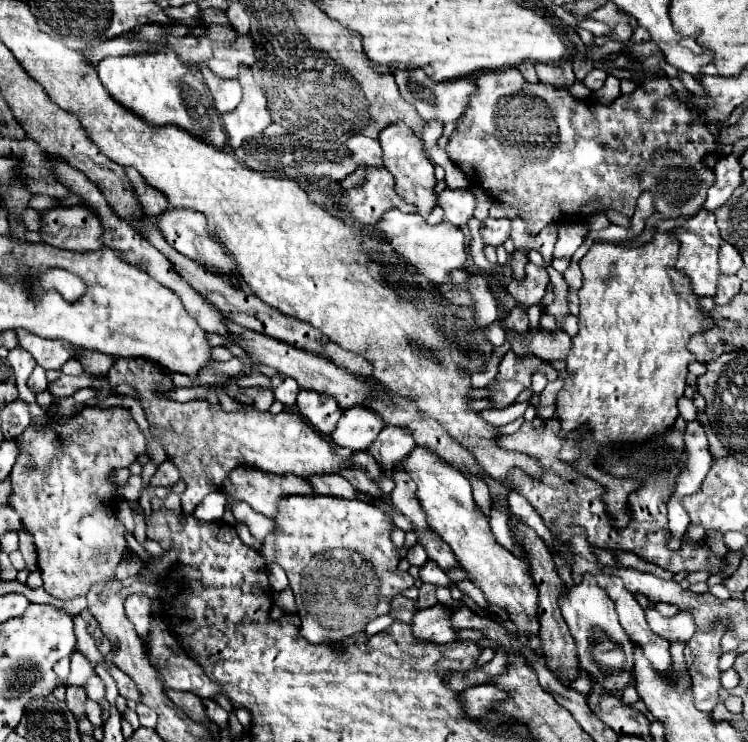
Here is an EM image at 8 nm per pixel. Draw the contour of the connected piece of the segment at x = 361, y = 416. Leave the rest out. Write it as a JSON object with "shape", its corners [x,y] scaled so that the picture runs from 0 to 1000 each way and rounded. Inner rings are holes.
{"shape":[[[472,550],[453,563],[448,580],[443,582],[443,593],[445,598],[467,604],[472,609],[491,606],[504,590],[504,585],[512,580],[512,574],[515,569],[504,555]]]}

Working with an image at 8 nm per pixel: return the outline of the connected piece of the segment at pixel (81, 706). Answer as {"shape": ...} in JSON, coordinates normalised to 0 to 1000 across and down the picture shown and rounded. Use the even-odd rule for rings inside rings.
{"shape":[[[103,925],[90,927],[90,943],[87,946],[103,970],[114,965],[114,943],[116,943],[116,935],[111,927],[103,927]]]}

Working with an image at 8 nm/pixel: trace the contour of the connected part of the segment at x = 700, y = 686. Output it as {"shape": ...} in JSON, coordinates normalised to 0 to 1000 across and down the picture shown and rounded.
{"shape":[[[967,846],[951,852],[929,852],[929,857],[916,868],[916,887],[921,895],[921,908],[926,916],[926,946],[929,954],[951,962],[961,938],[961,884]]]}

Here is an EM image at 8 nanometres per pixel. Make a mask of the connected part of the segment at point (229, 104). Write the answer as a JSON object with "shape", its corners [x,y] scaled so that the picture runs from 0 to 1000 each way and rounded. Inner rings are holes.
{"shape":[[[266,86],[266,94],[271,100],[274,113],[279,116],[285,135],[287,135],[287,146],[298,154],[298,151],[309,151],[317,146],[317,140],[322,137],[322,116],[317,108],[301,108],[301,105],[290,105],[274,86]]]}

